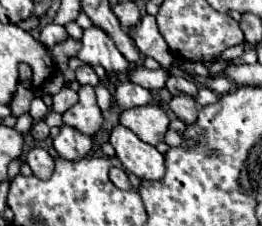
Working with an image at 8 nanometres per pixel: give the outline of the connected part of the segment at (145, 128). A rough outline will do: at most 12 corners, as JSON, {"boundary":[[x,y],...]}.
{"boundary":[[156,105],[120,111],[118,123],[158,145],[168,117]]}

